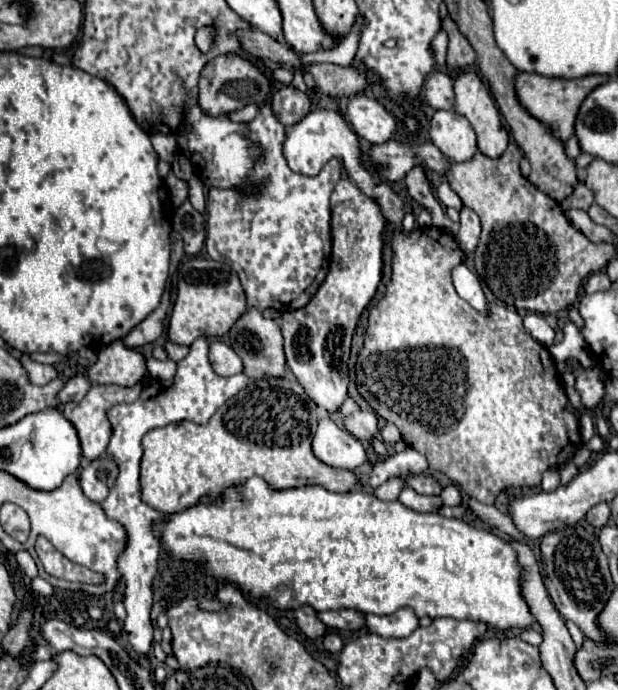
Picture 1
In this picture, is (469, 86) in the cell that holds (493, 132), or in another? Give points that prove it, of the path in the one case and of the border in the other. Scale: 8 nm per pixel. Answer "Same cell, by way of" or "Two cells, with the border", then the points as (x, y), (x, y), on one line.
Same cell, by way of (480, 111)

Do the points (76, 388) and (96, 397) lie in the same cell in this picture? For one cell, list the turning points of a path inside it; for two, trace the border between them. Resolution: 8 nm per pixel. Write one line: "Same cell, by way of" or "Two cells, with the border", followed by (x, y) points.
Two cells, with the border (61, 406), (83, 400), (91, 389), (92, 383)

